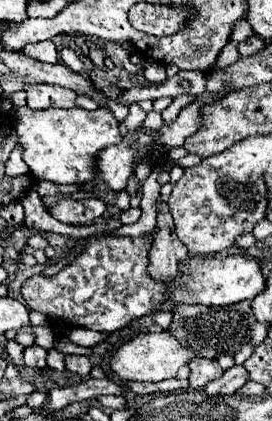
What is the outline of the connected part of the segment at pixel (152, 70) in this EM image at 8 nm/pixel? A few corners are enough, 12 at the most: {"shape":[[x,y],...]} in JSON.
{"shape":[[147,60],[145,78],[151,84],[165,82],[165,64]]}

